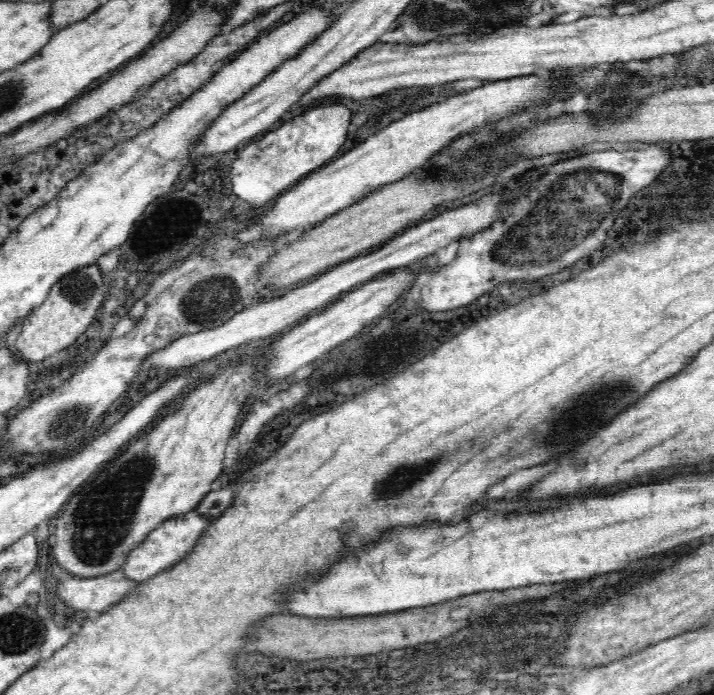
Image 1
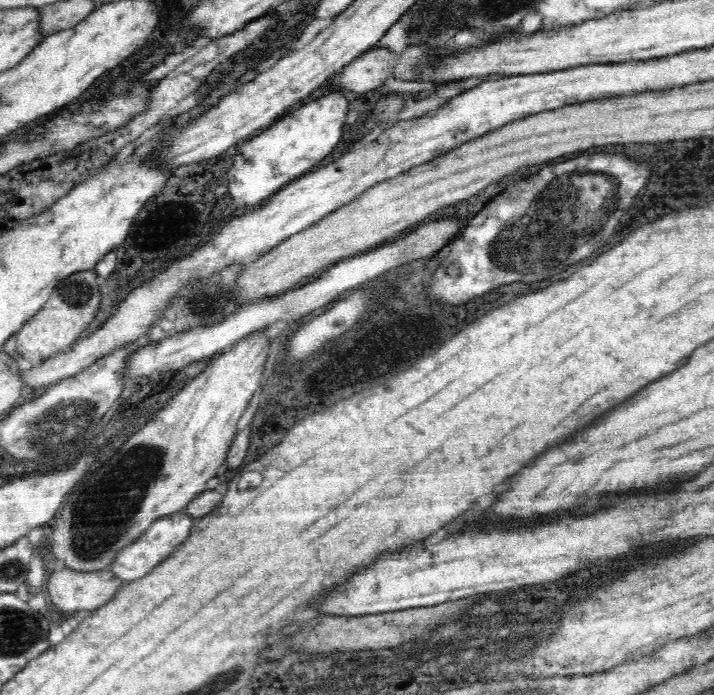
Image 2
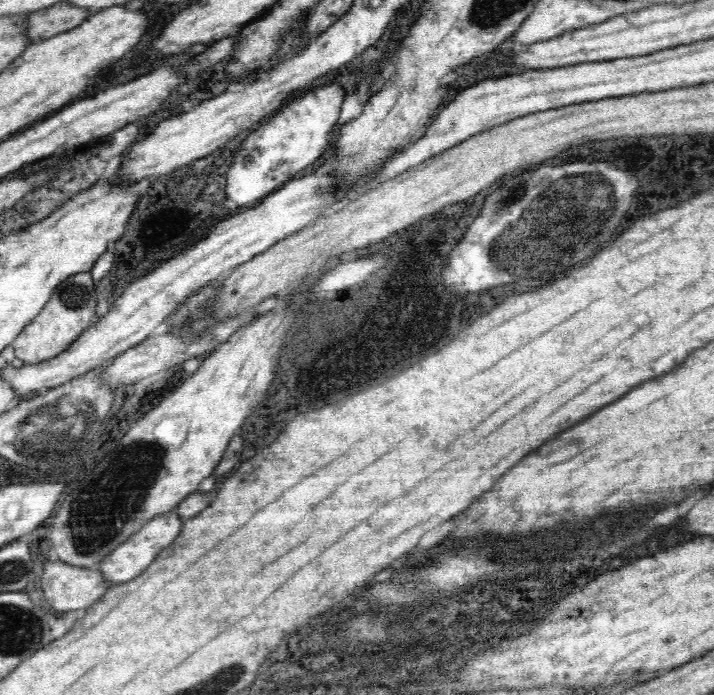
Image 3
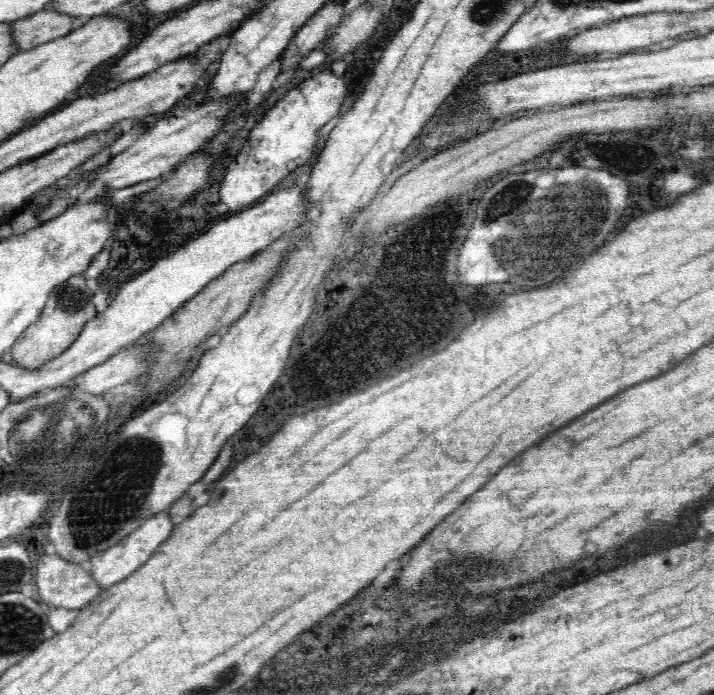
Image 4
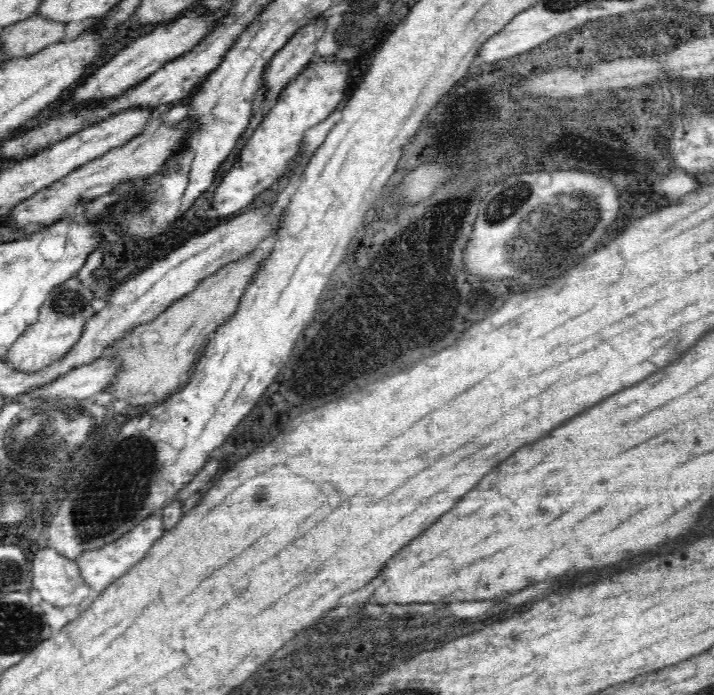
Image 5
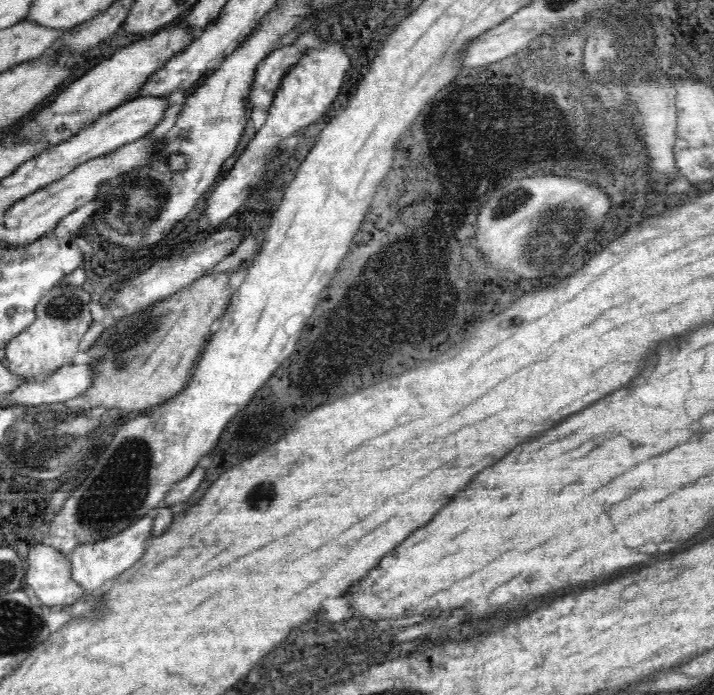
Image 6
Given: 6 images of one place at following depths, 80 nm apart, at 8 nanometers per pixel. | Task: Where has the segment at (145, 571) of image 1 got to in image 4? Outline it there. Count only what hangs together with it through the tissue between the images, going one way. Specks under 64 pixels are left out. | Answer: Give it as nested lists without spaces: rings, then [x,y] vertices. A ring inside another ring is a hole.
[[[167,511],[156,513],[138,527],[136,531],[133,531],[132,534],[120,540],[116,546],[112,546],[108,550],[103,550],[101,553],[93,554],[90,557],[90,562],[86,567],[90,570],[92,579],[96,581],[102,590],[126,580],[134,570],[138,570],[141,564],[144,564],[148,558],[152,557],[152,553],[160,546],[161,542],[167,540],[168,535],[174,527]]]

